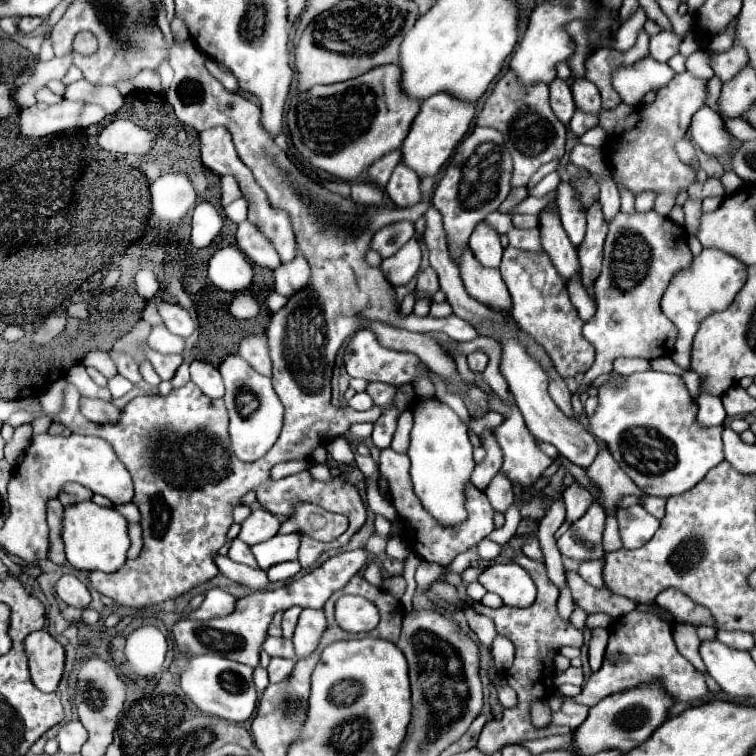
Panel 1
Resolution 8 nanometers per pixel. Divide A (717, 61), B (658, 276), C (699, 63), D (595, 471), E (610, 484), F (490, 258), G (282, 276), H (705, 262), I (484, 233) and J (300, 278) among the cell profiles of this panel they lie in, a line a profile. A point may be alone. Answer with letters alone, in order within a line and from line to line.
A
B
C
D E
F I
G J
H

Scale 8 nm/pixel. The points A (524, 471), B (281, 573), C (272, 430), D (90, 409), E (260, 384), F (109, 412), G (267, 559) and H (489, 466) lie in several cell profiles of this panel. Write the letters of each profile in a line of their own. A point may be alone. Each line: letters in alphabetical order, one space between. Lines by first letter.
A
B
C E
D F
G
H

